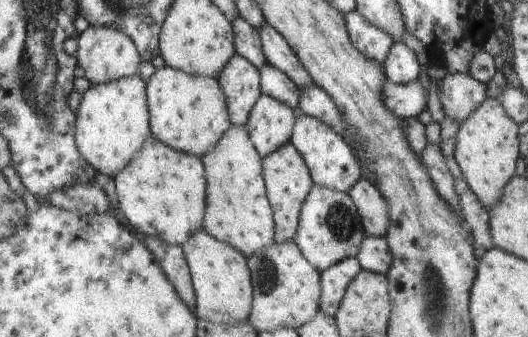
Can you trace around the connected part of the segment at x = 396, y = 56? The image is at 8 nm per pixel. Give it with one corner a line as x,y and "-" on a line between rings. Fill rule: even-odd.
394,42
383,67
387,80
394,84
416,82
422,71
416,54
403,42

